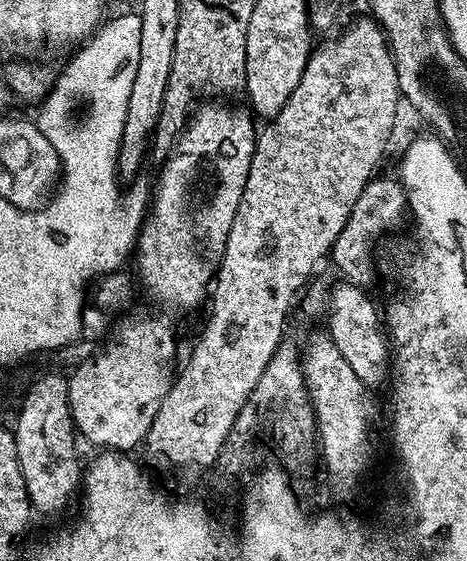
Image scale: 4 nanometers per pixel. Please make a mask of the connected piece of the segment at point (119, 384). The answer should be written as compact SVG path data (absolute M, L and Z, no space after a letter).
M130 314L114 326L106 347L99 354L83 357L73 367L70 388L70 415L74 417L74 428L91 442L94 448L105 448L110 452L130 452L133 446L141 447L146 433L152 428L156 412L164 396L168 396L170 383L176 377L174 357L178 354L178 342L174 339L174 318L170 314Z

